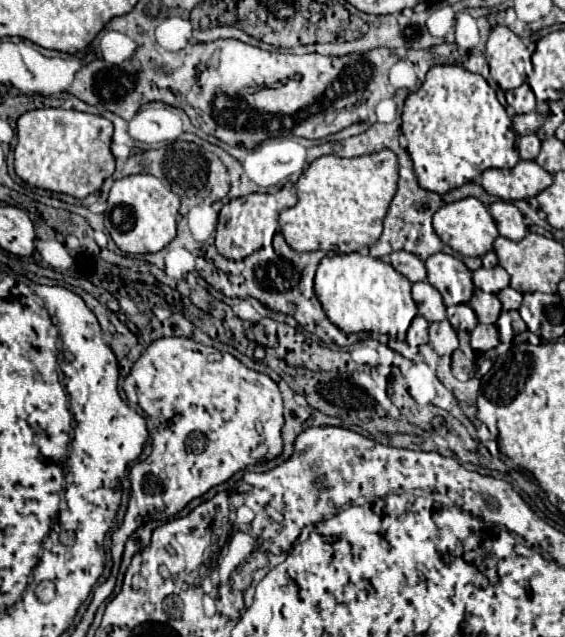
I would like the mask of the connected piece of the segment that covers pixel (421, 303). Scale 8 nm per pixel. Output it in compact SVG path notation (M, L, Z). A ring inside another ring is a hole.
M416 282L412 286L412 298L418 304L420 316L428 322L440 322L446 318L446 306L442 302L440 292L428 282Z

